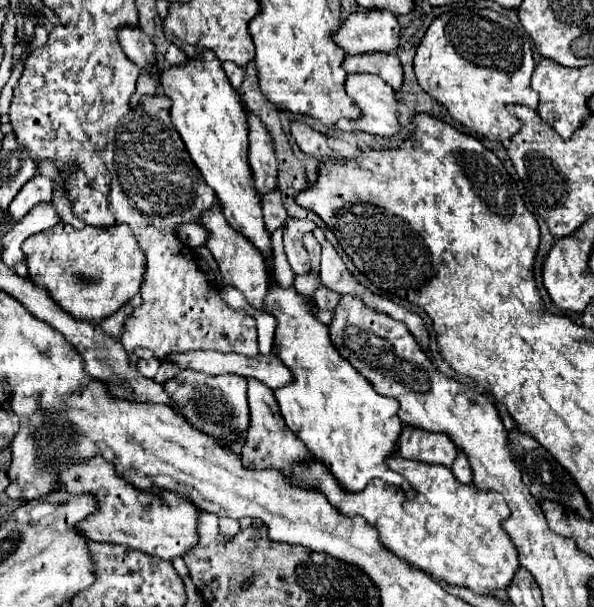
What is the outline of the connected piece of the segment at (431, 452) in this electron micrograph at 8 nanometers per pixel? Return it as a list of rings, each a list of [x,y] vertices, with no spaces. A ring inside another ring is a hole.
[[[404,427],[404,433],[398,441],[398,453],[404,459],[414,459],[422,463],[440,463],[450,467],[458,457],[458,447],[448,435],[428,433],[412,427]]]

